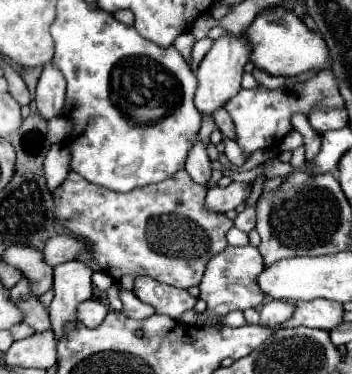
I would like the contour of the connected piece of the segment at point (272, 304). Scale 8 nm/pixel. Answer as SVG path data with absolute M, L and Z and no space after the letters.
M268 301L260 311L260 323L268 327L278 327L286 323L294 313L294 305L286 301Z

